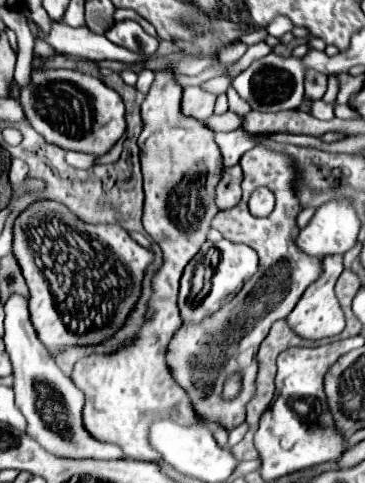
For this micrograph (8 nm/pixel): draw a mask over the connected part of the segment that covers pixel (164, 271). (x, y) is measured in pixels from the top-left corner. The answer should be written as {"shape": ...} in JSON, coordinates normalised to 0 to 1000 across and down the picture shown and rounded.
{"shape":[[[430,155],[425,180],[392,205],[386,217],[386,246],[392,271],[381,280],[381,308],[386,308],[386,350],[392,350],[392,387],[397,387],[397,437],[392,437],[392,470],[436,503],[447,516],[447,553],[419,573],[419,615],[408,627],[403,669],[392,673],[381,698],[337,727],[310,735],[244,735],[205,756],[195,776],[200,793],[233,814],[233,843],[227,867],[233,888],[260,901],[260,909],[321,917],[337,938],[359,950],[392,954],[441,954],[441,942],[408,917],[408,884],[425,872],[468,867],[490,880],[540,880],[556,867],[529,847],[529,834],[512,810],[485,797],[458,756],[458,727],[474,694],[496,681],[496,656],[485,640],[485,607],[490,607],[490,578],[501,569],[507,549],[534,532],[551,507],[567,499],[567,482],[578,474],[578,458],[595,445],[589,424],[589,391],[611,366],[616,342],[605,313],[589,296],[589,271],[578,271],[556,251],[534,242],[512,242],[496,234],[496,197],[501,184],[474,168],[474,155]]]}

